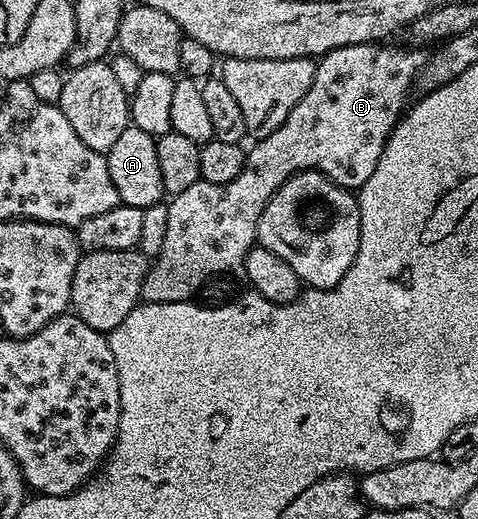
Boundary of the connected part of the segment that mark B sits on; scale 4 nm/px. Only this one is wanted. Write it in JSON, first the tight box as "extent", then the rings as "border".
{"extent":[141,42,426,304],"border":[[[388,42],[342,46],[319,57],[310,90],[302,94],[298,106],[290,110],[286,122],[282,122],[274,134],[256,140],[253,148],[247,149],[244,171],[238,174],[238,178],[221,184],[200,179],[197,184],[167,201],[166,239],[162,242],[162,250],[151,261],[148,273],[144,275],[141,301],[149,304],[185,303],[195,297],[192,295],[199,290],[200,283],[207,276],[215,272],[228,272],[231,268],[239,269],[246,254],[257,243],[256,223],[258,218],[262,218],[262,210],[266,210],[266,202],[270,202],[273,194],[292,176],[300,172],[321,172],[341,188],[358,190],[364,185],[366,178],[374,174],[374,166],[378,166],[378,158],[382,158],[390,134],[406,111],[408,91],[413,91],[416,77],[426,59],[419,47],[392,46]]]}

